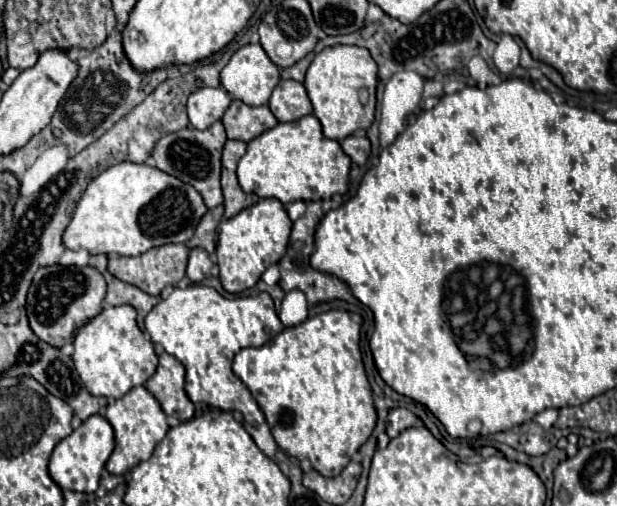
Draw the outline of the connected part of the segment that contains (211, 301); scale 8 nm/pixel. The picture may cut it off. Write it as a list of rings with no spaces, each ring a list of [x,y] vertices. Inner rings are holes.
[[[189,285],[189,287],[175,287],[173,293],[167,299],[161,299],[145,317],[145,331],[149,333],[151,341],[161,345],[169,355],[177,357],[185,367],[185,391],[193,403],[207,403],[223,411],[237,411],[243,413],[245,423],[259,425],[265,417],[251,397],[249,389],[233,375],[231,363],[233,357],[245,349],[245,347],[259,347],[271,341],[271,337],[279,335],[285,329],[285,325],[279,321],[273,299],[269,293],[259,293],[255,297],[223,297],[213,287],[205,285]]]

